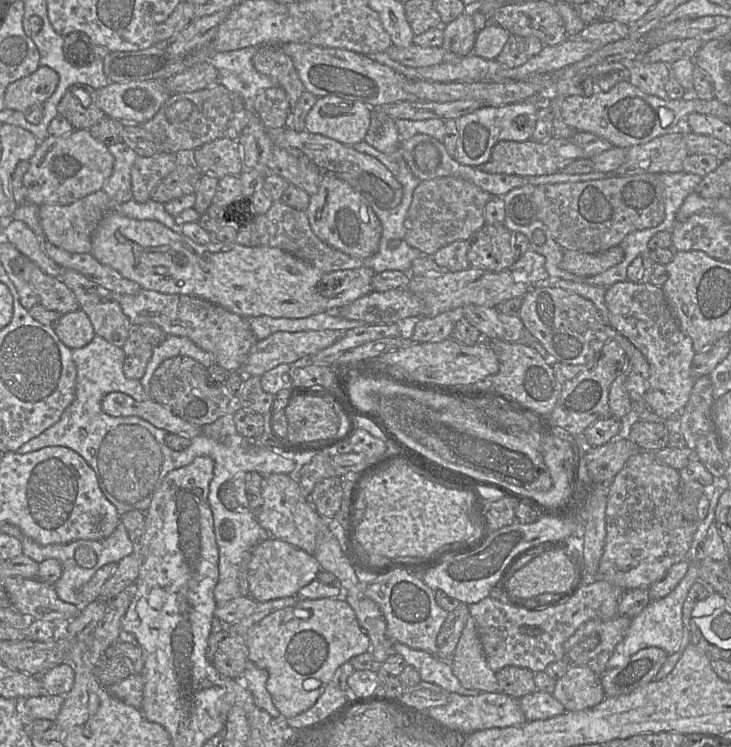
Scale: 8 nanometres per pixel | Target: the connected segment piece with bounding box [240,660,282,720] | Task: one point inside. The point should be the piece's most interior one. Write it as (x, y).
(254, 678)

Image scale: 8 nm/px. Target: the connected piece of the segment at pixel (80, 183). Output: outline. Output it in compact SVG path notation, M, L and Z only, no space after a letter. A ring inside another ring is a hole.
M74 129L65 136L49 136L40 143L29 160L30 167L23 177L28 203L68 205L102 190L114 168L114 157L108 147L94 138L87 129Z

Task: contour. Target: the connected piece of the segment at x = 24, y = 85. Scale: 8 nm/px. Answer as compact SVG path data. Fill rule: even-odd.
M39 66L32 74L11 83L5 91L6 109L24 112L35 104L44 104L59 84L58 74L47 66Z

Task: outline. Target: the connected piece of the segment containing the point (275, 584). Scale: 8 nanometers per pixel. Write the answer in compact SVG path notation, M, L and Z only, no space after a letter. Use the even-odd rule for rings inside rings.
M270 538L251 550L247 563L249 596L256 602L294 596L302 587L310 584L320 570L320 565L313 555L280 539Z

